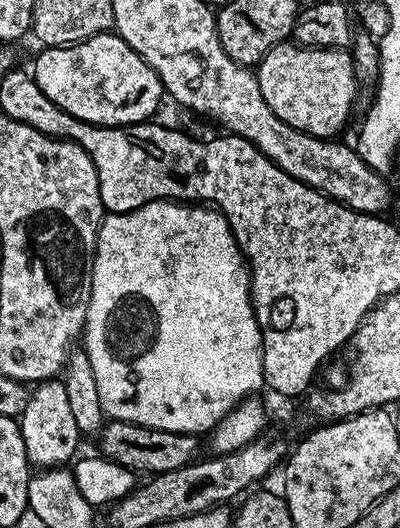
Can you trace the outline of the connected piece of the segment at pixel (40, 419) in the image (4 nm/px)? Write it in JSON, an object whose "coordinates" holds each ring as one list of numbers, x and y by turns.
{"coordinates":[[50,380,36,383,26,397,25,407,19,415,19,425,25,451,30,463,37,468,61,468,74,461,73,453,83,441,79,424,71,413,71,403,64,381]]}

